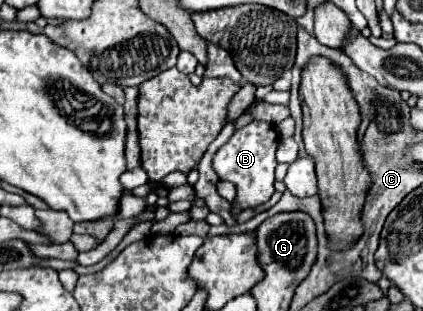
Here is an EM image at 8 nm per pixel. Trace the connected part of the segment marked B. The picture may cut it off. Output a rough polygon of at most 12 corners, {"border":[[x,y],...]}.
{"border":[[275,126],[235,130],[211,164],[237,188],[231,216],[275,192]]}

